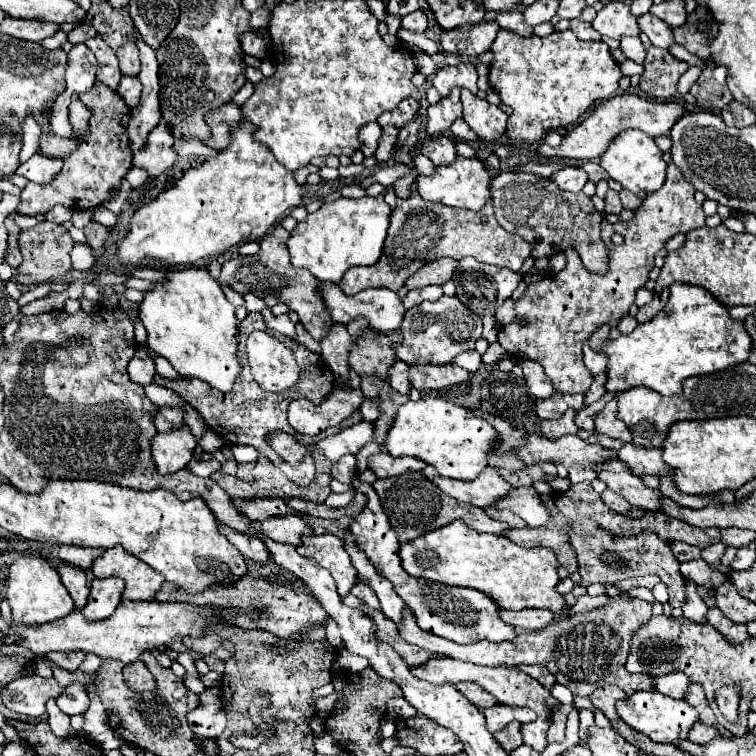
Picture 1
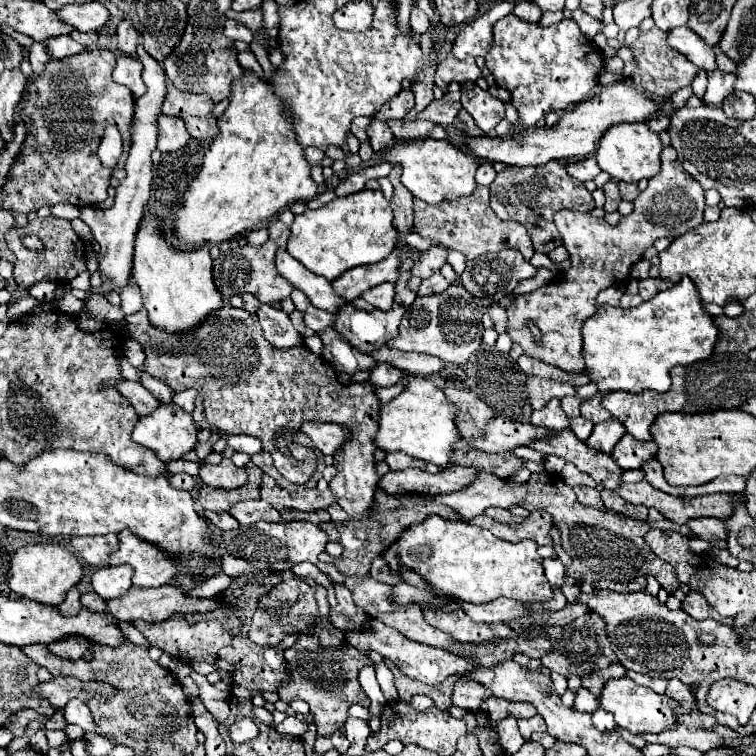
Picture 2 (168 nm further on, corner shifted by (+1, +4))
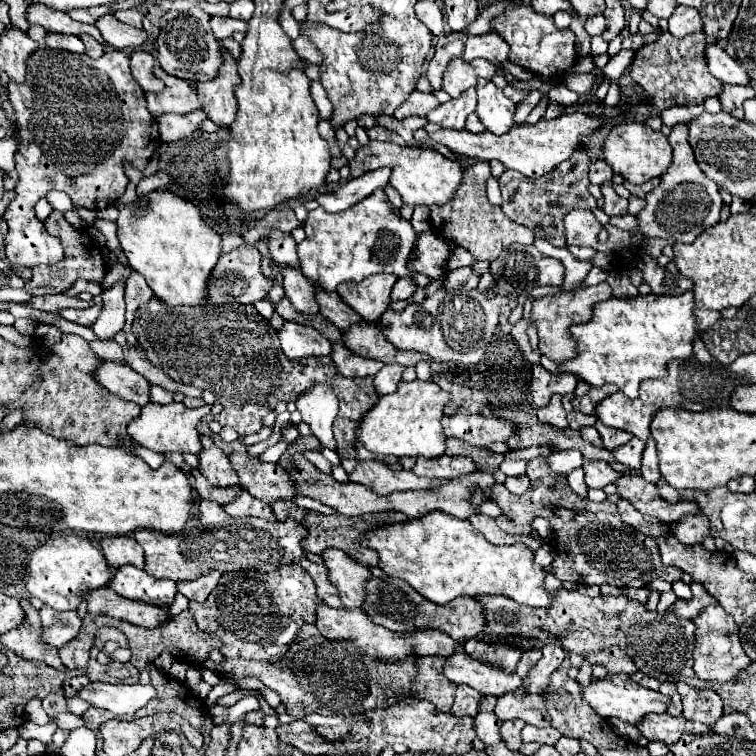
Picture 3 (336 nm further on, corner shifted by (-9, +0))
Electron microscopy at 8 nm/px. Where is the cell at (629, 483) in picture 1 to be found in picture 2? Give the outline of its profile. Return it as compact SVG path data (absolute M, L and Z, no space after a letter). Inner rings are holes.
M570 429L552 431L552 437L548 435L548 437L532 439L526 443L526 447L542 453L544 457L548 455L562 457L564 461L576 465L582 473L588 473L596 483L608 489L616 489L616 485L620 485L622 471L612 461L612 457L578 441Z

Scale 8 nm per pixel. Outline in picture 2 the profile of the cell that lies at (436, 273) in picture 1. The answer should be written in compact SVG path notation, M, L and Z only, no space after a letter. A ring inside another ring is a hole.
M430 247L428 251L424 251L420 255L420 259L414 263L412 267L412 275L426 279L432 273L436 273L442 265L446 263L446 251L442 247Z

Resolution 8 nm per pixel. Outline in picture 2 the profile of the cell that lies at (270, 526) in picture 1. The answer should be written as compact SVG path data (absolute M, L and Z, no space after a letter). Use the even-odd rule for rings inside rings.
M240 501L230 507L228 511L240 525L252 525L256 521L268 521L268 523L284 523L282 515L270 507L266 501Z

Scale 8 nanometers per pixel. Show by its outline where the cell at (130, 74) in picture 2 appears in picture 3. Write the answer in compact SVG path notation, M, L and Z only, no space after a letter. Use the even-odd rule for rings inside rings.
M134 51L130 55L130 71L134 81L142 87L144 93L158 93L162 91L162 81L154 77L154 57L148 51Z

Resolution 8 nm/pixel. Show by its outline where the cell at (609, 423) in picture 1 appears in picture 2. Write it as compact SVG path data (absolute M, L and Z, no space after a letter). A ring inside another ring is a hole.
M600 393L584 399L582 405L580 405L582 417L584 417L584 419L590 419L592 423L600 423L600 421L610 419L610 413L600 405L600 401L602 401L602 395L600 395Z

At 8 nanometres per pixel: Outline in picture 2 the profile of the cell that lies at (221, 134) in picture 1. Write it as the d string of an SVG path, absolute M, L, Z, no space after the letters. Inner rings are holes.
M166 79L166 99L162 103L164 115L182 117L186 129L196 139L214 139L218 135L218 125L212 115L212 99L208 95L196 95L180 91Z

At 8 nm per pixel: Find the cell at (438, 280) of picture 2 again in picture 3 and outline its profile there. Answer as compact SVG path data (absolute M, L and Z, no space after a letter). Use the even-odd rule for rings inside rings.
M460 267L460 269L450 271L442 283L442 287L448 291L454 291L454 289L472 291L472 289L476 289L476 285L478 285L478 275L472 273L470 267Z

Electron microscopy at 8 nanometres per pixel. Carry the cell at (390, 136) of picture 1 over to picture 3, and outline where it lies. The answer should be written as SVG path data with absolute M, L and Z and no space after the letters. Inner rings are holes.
M374 125L374 127L368 129L366 133L368 133L368 137L370 137L372 141L392 141L392 143L404 145L404 141L402 141L402 137L398 137L398 133L390 133L388 129L382 129L380 125Z

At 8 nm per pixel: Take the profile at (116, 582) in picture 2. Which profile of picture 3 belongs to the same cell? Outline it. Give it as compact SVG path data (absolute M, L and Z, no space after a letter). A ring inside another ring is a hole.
M134 565L120 567L110 585L120 597L126 599L138 599L154 605L170 605L176 597L176 583L168 579L156 579L154 575L146 573L144 569L138 569Z

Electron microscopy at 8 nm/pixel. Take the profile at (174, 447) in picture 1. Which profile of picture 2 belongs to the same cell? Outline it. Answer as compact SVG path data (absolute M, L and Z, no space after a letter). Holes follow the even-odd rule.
M162 403L156 411L138 419L132 441L154 451L160 461L172 461L194 449L198 439L192 415L174 403Z

